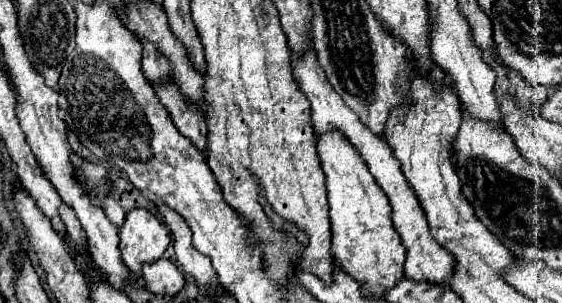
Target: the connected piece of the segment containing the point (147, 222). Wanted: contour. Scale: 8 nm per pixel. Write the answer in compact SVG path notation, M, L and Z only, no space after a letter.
M134 208L120 226L120 252L124 264L140 272L144 262L158 260L170 244L166 226L146 208Z

